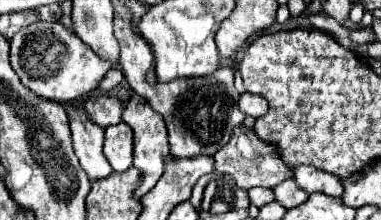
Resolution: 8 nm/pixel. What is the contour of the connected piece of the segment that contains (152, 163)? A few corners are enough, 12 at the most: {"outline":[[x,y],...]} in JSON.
{"outline":[[137,94],[123,112],[133,130],[141,198],[157,184],[169,152],[163,116]]}

